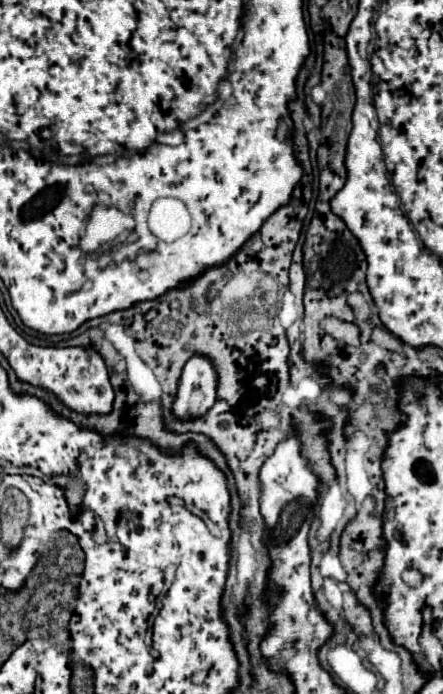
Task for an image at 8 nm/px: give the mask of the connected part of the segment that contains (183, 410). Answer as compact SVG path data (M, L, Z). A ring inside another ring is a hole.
M191 356L183 368L173 412L187 420L203 416L215 402L217 370L207 356Z

